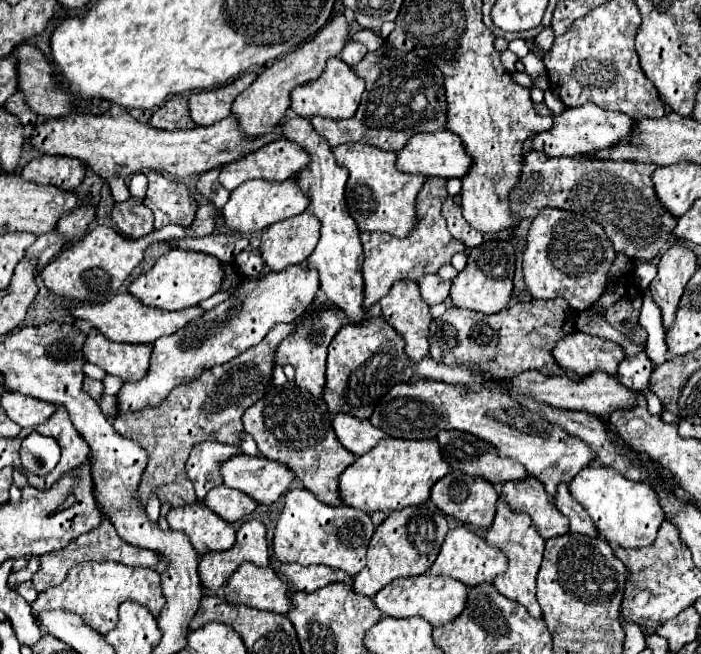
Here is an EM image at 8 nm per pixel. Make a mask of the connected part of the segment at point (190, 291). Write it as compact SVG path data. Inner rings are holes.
M170 249L166 251L146 273L138 275L130 285L128 293L140 299L140 303L162 309L162 311L180 311L184 307L194 307L200 301L208 299L220 289L224 271L216 257L196 251L184 251L184 249Z

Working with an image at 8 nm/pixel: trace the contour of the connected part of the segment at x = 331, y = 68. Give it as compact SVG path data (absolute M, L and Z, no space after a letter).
M332 57L328 61L324 73L316 81L312 81L308 85L300 85L292 91L292 111L304 119L312 119L312 117L350 119L360 105L362 91L364 91L364 79L354 75L354 71L342 59Z

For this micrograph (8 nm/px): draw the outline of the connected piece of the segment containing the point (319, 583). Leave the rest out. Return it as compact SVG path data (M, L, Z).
M288 563L282 565L280 575L288 579L290 587L296 591L316 591L328 583L346 583L352 585L352 577L340 569L332 569L326 565L298 565L298 563Z

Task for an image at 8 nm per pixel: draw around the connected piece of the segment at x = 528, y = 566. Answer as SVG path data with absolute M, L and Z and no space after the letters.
M504 497L498 499L498 511L494 517L492 527L488 529L486 541L492 545L498 545L506 551L508 555L508 569L502 575L494 577L494 587L506 595L508 599L524 605L532 617L542 617L542 609L536 601L536 575L542 563L542 553L544 553L544 539L536 531L536 525L526 513L516 513L512 507L504 501Z

